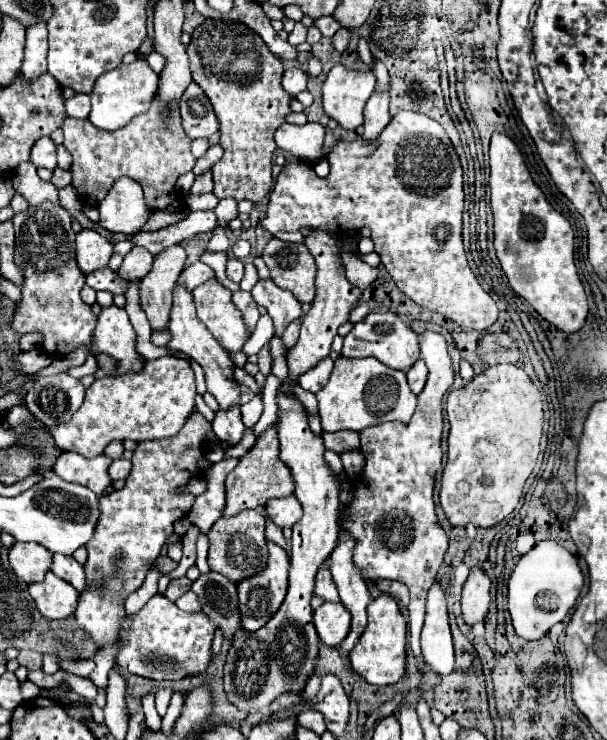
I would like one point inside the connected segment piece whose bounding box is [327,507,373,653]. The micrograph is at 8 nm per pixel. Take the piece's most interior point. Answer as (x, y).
(352, 587)

